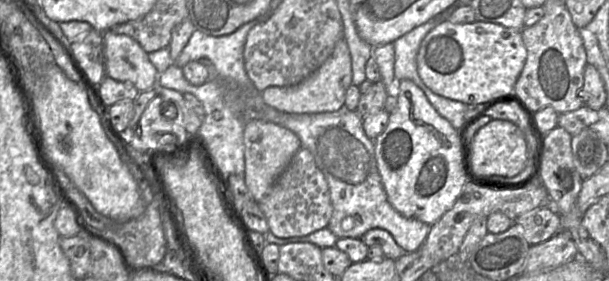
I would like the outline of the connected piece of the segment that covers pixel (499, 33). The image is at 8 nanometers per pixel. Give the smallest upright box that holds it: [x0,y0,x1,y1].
[417,19,526,105]

